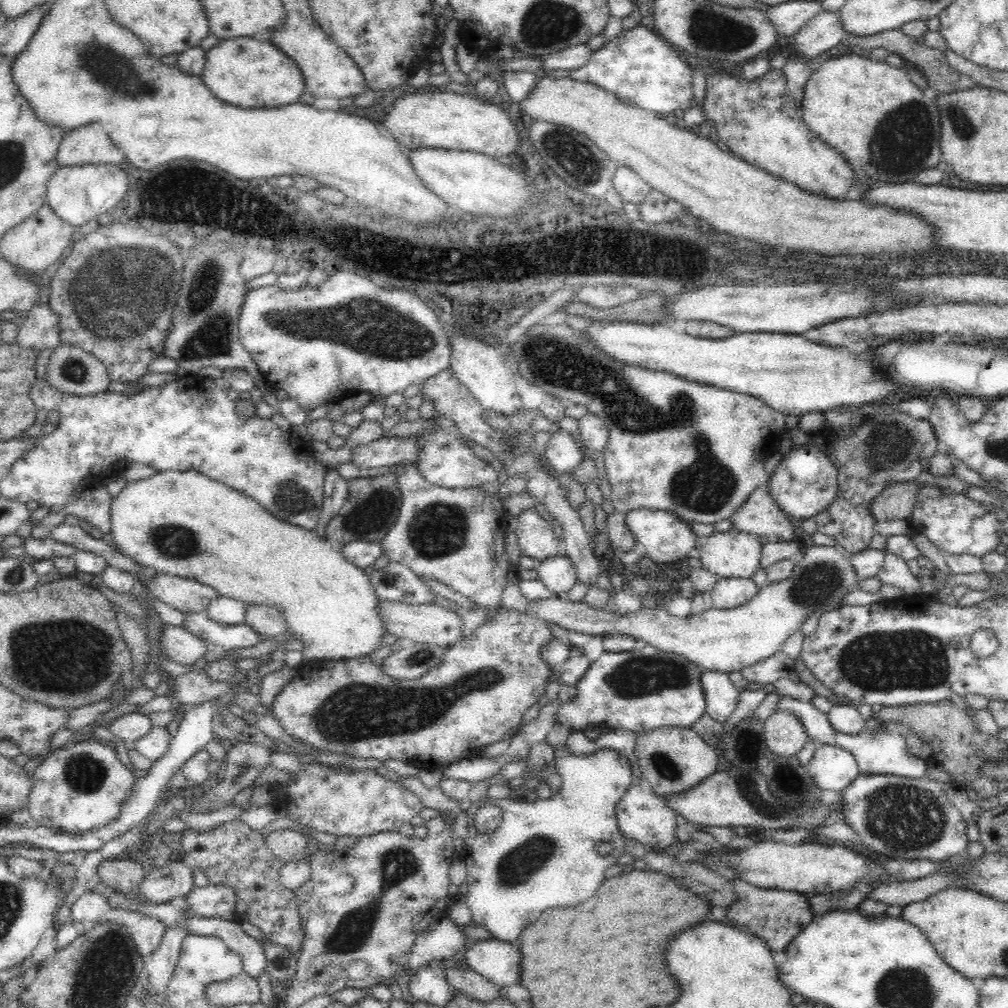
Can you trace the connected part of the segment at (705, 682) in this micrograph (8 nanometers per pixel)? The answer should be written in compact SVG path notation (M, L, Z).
M702 670L700 681L706 697L706 714L713 720L726 724L738 708L741 690L734 686L726 672Z

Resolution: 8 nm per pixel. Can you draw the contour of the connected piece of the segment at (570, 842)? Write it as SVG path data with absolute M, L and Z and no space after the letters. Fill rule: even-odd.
M565 743L554 747L553 761L555 772L561 776L562 788L550 800L539 799L528 804L512 802L508 798L486 797L472 803L466 812L467 835L462 858L468 865L468 892L463 898L470 909L472 922L484 926L490 937L497 940L515 944L526 925L532 924L546 908L570 906L594 896L604 880L606 869L618 862L626 850L626 838L619 831L614 812L631 784L632 769L626 756L610 749L574 754ZM488 806L502 810L502 821L494 831L478 832L474 827L474 815L479 808ZM602 842L612 845L610 854L602 855L596 851L596 846Z

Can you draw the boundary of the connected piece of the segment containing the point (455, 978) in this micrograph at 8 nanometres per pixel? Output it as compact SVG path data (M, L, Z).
M444 968L444 976L455 990L474 1000L491 1000L498 996L498 986L470 968Z

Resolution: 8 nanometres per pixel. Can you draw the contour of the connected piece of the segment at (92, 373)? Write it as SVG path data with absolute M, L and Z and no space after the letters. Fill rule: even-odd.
M60 344L51 352L46 380L56 391L85 397L104 392L111 378L94 355L78 346Z

